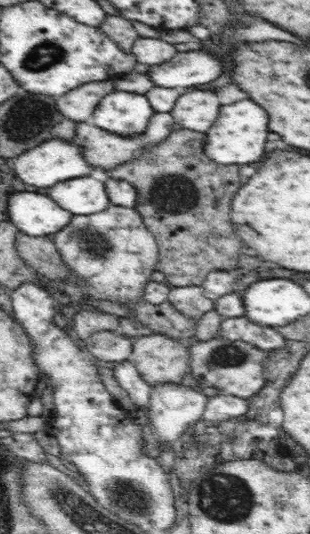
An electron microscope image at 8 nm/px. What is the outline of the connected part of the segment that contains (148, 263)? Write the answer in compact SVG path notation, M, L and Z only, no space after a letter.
M111 205L98 213L72 215L70 223L54 234L53 242L62 261L70 266L70 273L74 274L73 279L66 279L58 286L68 295L70 303L87 303L88 298L96 298L132 307L137 301L144 300L144 286L152 281L152 273L158 264L159 247L136 208Z

